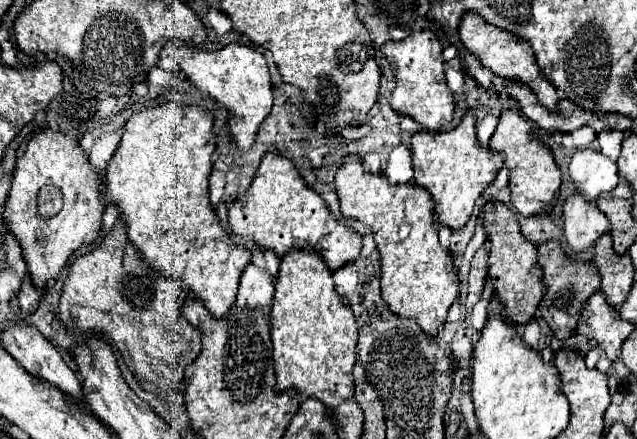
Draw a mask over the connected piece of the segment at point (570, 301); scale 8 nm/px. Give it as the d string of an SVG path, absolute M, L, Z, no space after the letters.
M548 240L538 246L538 264L544 270L544 284L546 284L546 294L540 302L538 314L548 322L552 328L554 336L558 340L566 340L572 334L572 328L580 320L582 304L600 290L600 274L598 268L594 268L588 262L580 262L570 258L558 240Z

